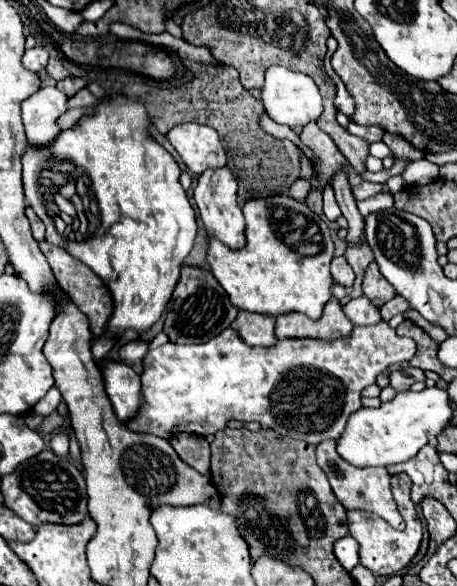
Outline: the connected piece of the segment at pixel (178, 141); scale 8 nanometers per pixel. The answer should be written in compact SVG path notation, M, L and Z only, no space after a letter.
M178 124L166 134L168 142L176 148L188 170L202 174L206 168L226 164L226 154L220 144L218 132L202 124Z

